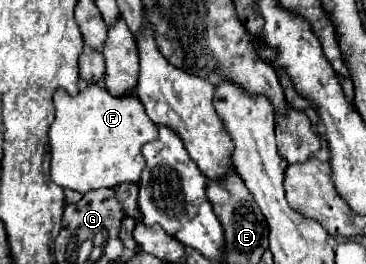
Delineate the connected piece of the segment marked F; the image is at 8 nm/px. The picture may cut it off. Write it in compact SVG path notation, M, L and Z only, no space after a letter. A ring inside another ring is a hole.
M92 82L76 96L58 88L54 106L56 118L48 132L48 146L52 156L50 176L58 186L86 194L96 188L114 188L122 182L140 180L146 168L140 150L146 142L156 140L158 126L148 120L142 102L134 94L114 98L106 88Z

